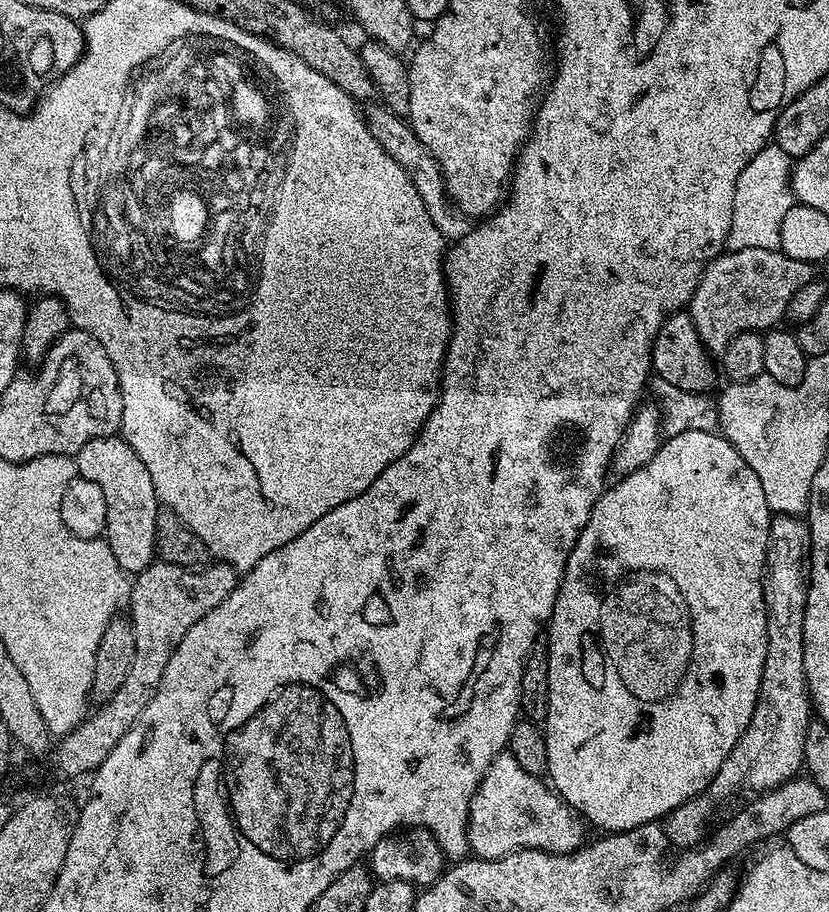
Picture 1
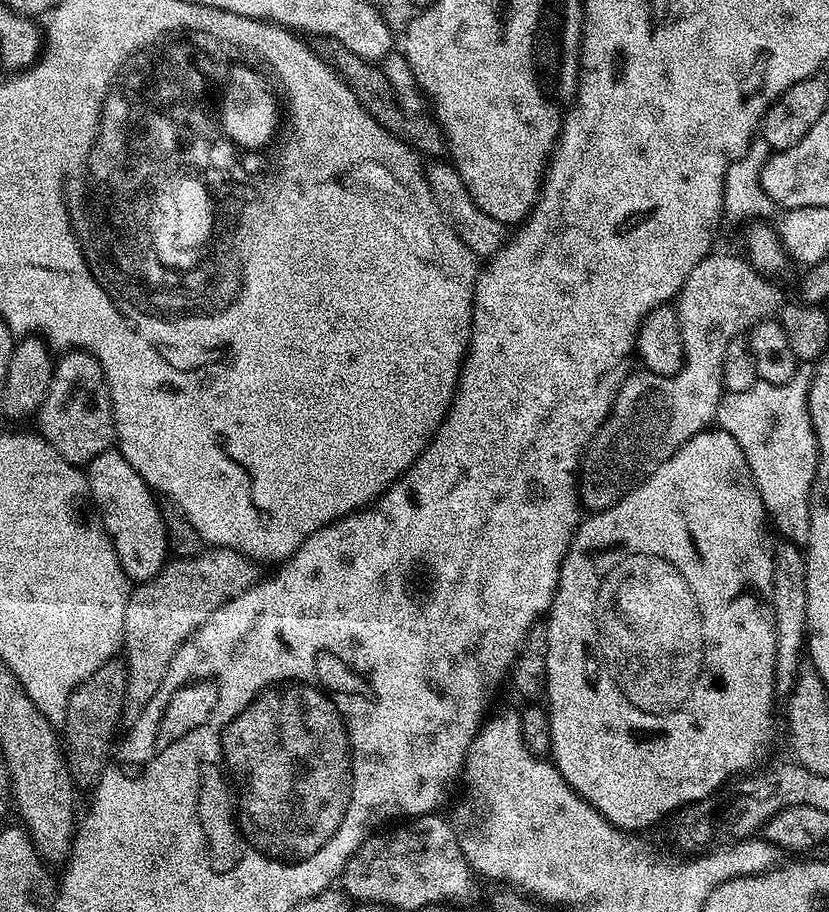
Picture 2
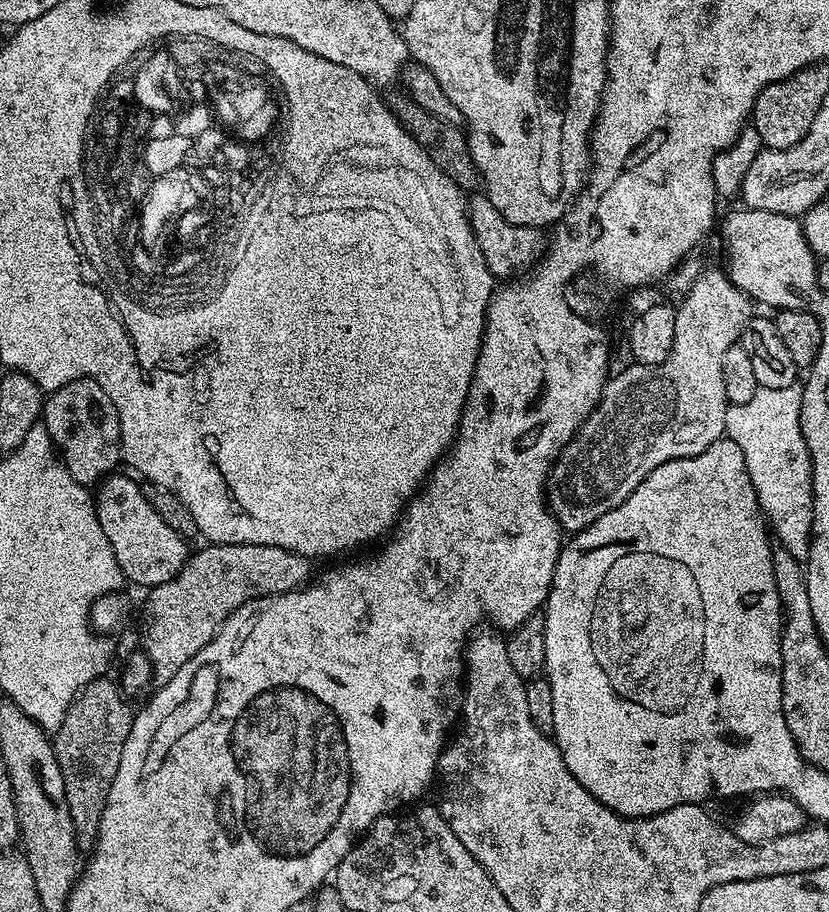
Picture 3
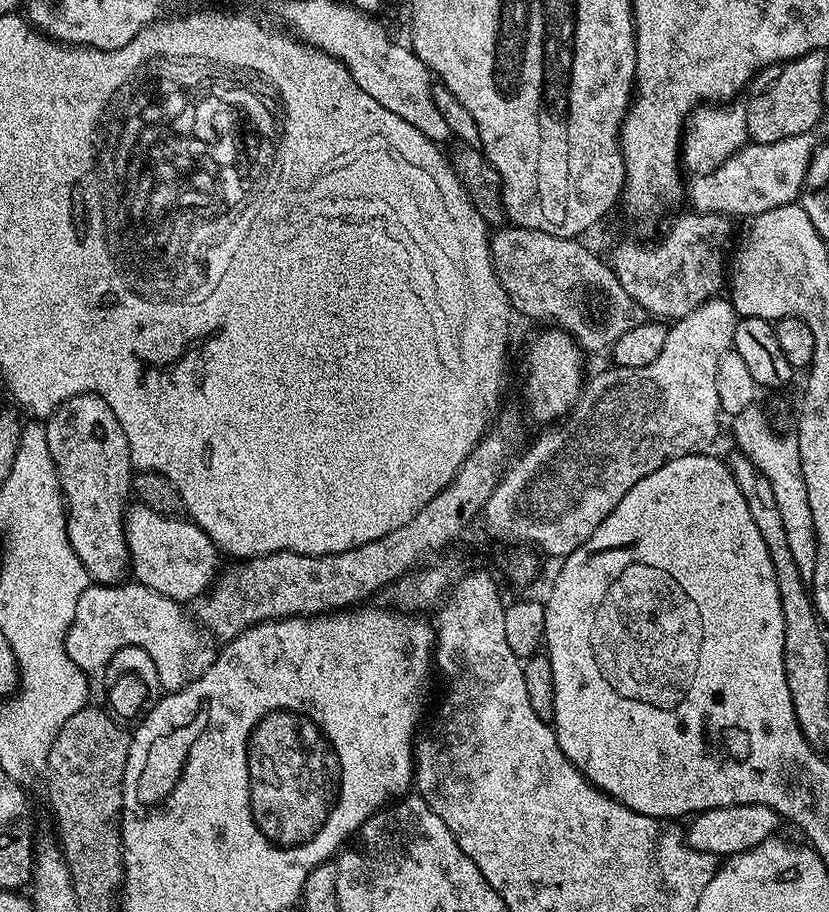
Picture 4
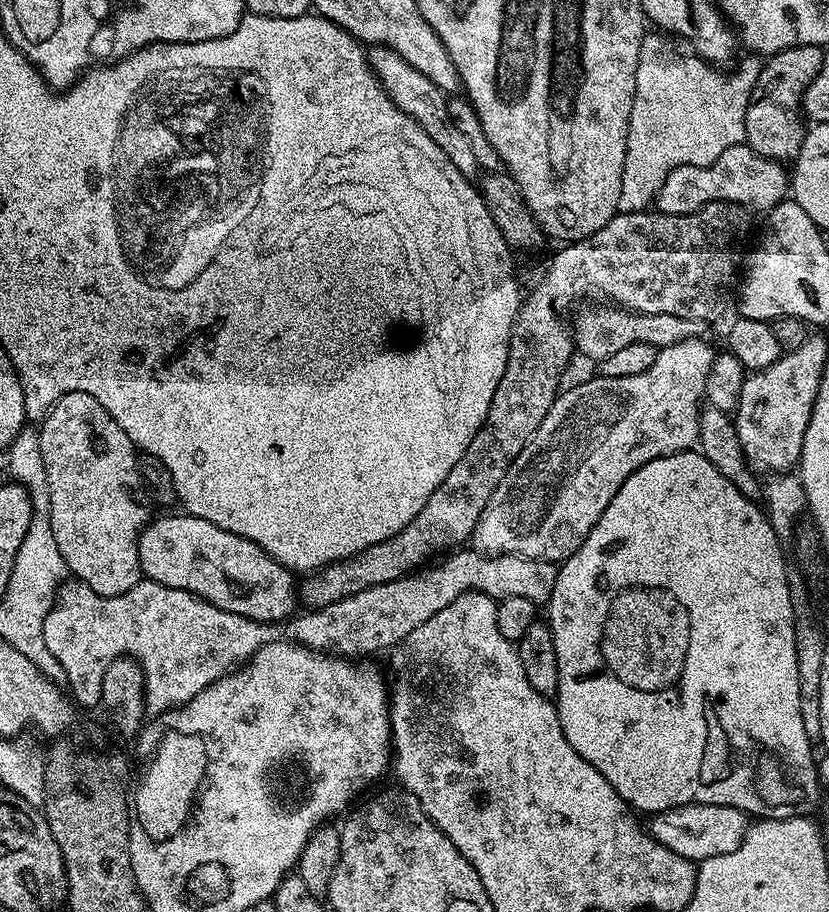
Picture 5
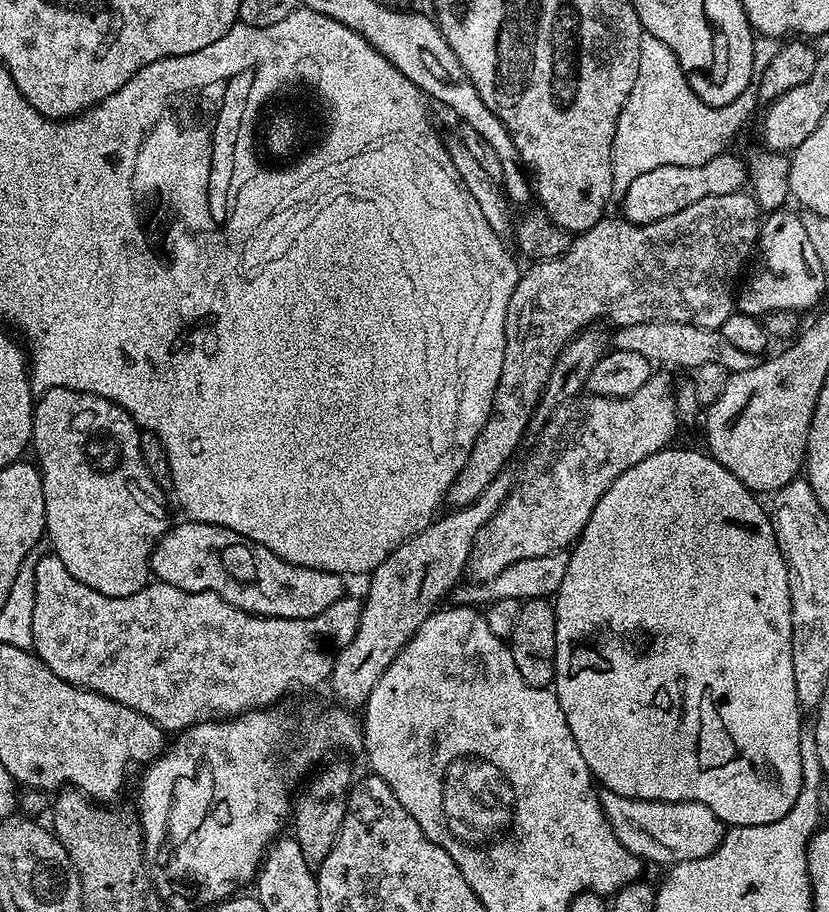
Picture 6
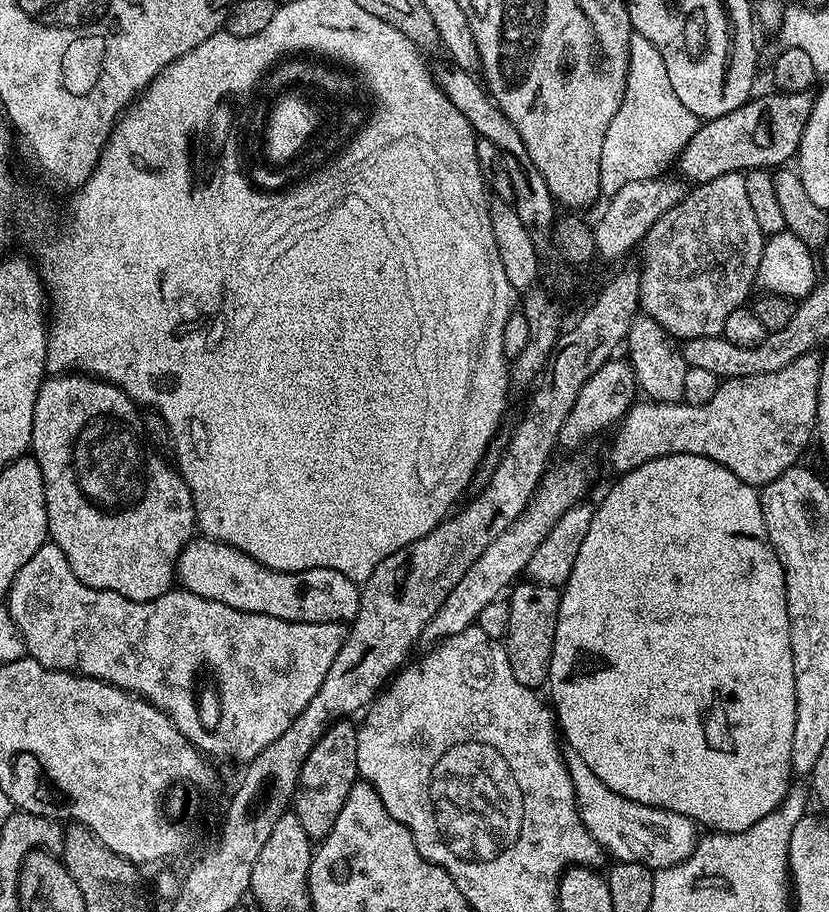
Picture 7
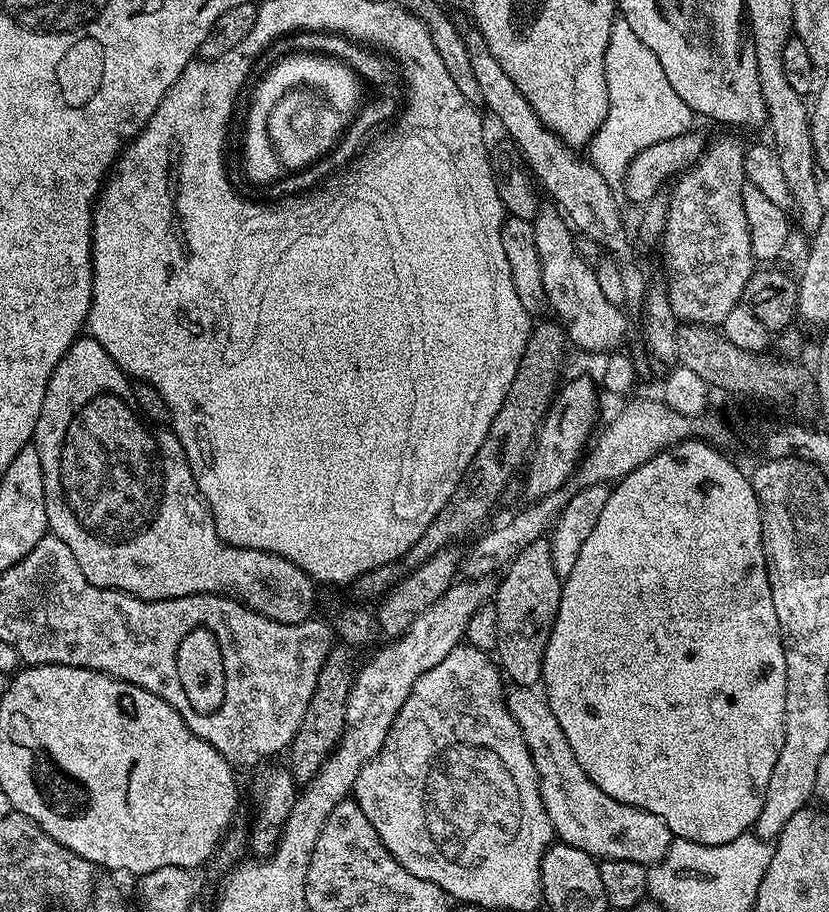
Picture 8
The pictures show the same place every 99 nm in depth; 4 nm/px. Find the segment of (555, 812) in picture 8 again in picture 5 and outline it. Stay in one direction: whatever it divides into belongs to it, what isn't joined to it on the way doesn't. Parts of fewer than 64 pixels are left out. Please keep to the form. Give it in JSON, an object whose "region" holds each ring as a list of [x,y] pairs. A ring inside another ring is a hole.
{"region":[[[684,804],[681,808],[655,813],[649,820],[652,821],[647,821],[646,827],[654,839],[674,850],[674,854],[693,862],[718,854],[730,854],[730,850],[738,850],[750,823],[748,813],[734,806],[717,804]]]}

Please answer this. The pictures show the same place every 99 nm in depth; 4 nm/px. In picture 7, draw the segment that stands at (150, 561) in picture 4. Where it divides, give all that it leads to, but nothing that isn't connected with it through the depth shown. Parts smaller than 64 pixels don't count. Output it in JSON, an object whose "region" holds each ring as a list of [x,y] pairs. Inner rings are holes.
{"region":[[[193,538],[176,563],[176,580],[185,592],[234,606],[234,610],[266,614],[286,622],[347,625],[358,614],[361,585],[338,570],[315,568],[301,572],[276,572],[250,554],[220,540]]]}

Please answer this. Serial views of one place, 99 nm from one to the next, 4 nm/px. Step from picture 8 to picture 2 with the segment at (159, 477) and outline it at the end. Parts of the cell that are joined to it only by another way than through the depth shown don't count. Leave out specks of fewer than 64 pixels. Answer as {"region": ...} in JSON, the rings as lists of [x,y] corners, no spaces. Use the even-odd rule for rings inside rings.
{"region":[[[68,350],[55,361],[50,390],[38,413],[39,435],[66,458],[66,462],[87,466],[98,454],[109,451],[116,439],[112,399],[104,371],[91,352]]]}

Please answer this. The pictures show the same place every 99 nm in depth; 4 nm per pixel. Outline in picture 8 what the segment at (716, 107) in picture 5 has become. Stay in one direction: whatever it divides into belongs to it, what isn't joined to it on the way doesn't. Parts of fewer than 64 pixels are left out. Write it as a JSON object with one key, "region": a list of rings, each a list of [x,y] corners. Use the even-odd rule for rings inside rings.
{"region":[[[622,18],[612,23],[610,42],[606,46],[606,86],[608,113],[596,132],[596,137],[588,144],[586,156],[601,172],[606,182],[620,186],[623,185],[626,170],[639,152],[646,150],[646,146],[654,146],[654,142],[666,142],[666,138],[678,138],[678,134],[689,131],[693,127],[694,113],[692,105],[682,102],[676,88],[670,86],[668,72],[662,70],[662,62],[658,62],[654,50],[650,50],[650,46],[646,46],[646,42],[642,42],[642,38],[638,38],[638,34],[630,30],[630,22]]]}

